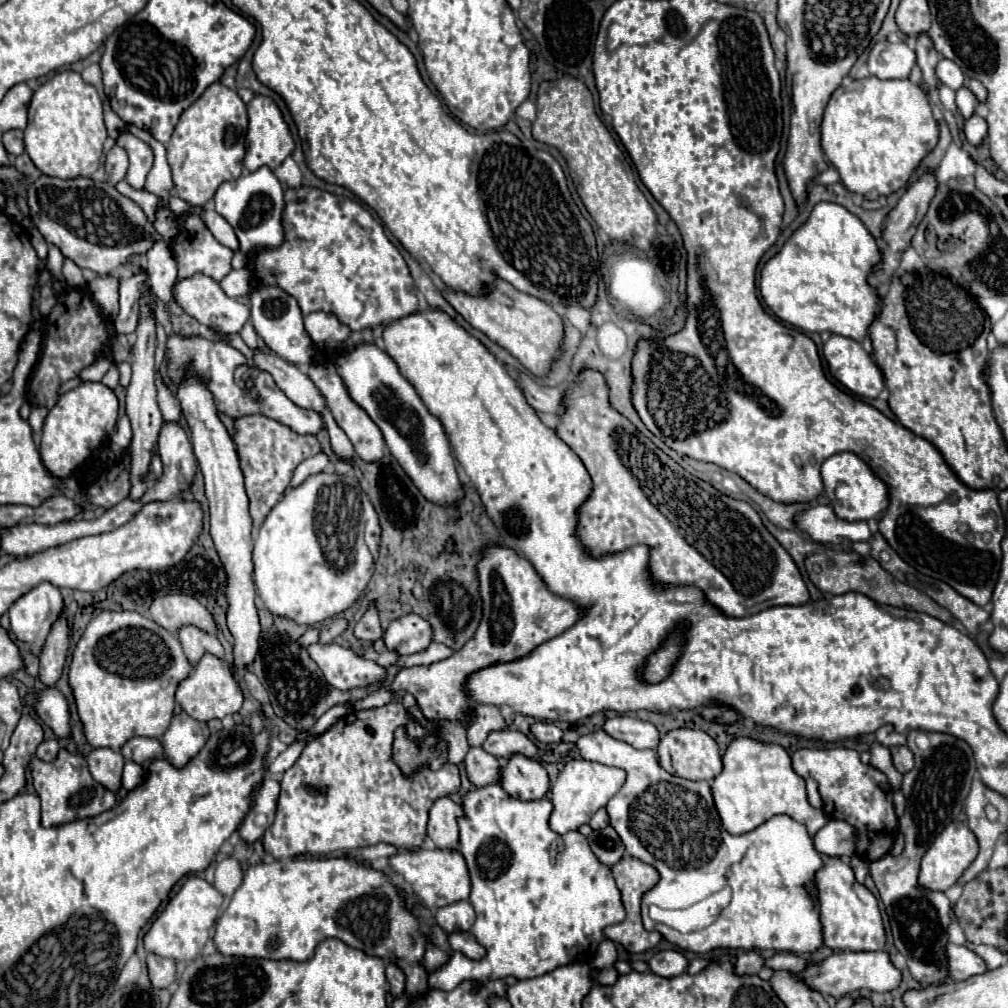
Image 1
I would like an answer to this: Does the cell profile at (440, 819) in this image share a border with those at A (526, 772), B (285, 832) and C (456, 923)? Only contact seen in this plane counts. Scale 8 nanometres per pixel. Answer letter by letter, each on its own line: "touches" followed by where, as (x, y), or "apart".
A: apart
B: touches (428, 815)
C: apart

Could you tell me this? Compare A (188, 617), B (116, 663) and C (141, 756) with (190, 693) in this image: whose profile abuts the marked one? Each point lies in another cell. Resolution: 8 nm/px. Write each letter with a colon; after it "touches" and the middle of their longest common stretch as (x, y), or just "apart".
A: apart
B: touches (179, 683)
C: apart

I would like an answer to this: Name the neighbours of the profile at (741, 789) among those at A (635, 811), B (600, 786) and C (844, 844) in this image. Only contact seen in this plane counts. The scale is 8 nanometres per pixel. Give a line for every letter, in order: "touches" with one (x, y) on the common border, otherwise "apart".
A: touches (757, 825)
B: apart
C: touches (821, 827)

